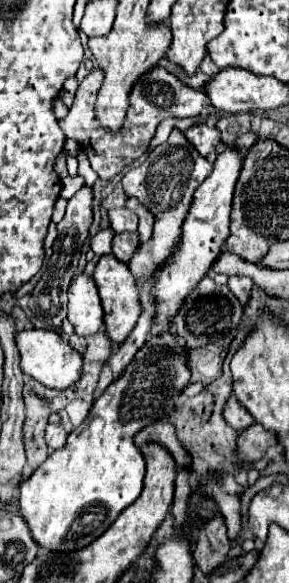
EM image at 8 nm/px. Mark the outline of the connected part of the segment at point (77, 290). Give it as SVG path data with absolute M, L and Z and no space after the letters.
M80 273L68 289L68 321L74 325L78 335L90 335L102 327L102 315L94 279Z

